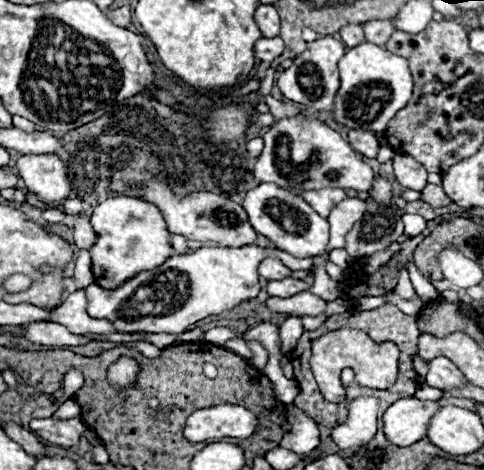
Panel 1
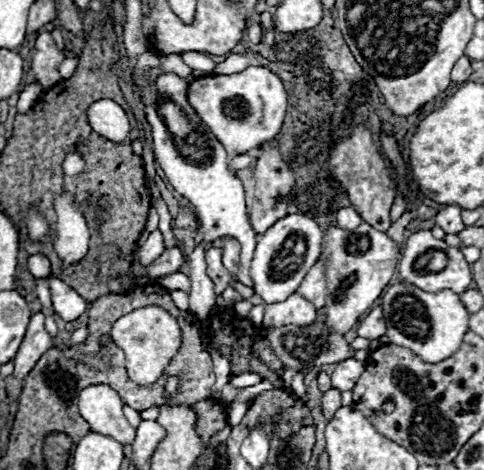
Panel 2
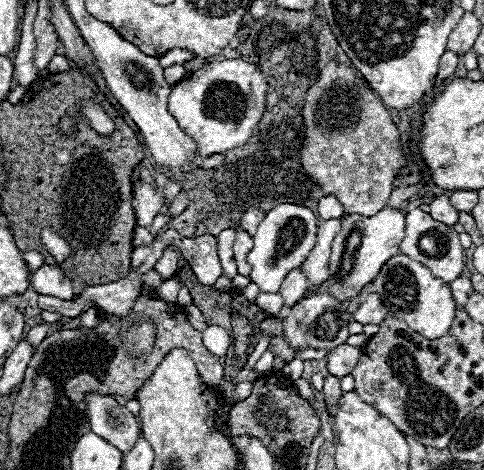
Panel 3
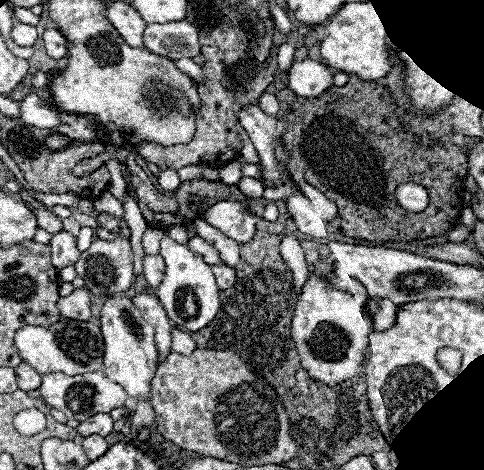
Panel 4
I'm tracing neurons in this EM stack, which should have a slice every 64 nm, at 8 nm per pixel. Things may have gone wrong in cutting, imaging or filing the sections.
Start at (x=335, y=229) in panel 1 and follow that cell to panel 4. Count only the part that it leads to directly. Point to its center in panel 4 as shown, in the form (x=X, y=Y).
(x=152, y=270)

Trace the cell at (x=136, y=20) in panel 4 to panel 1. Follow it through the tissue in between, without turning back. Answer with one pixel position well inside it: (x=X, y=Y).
(x=442, y=372)

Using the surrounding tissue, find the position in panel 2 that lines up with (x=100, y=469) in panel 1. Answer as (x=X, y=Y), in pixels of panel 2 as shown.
(x=11, y=110)

